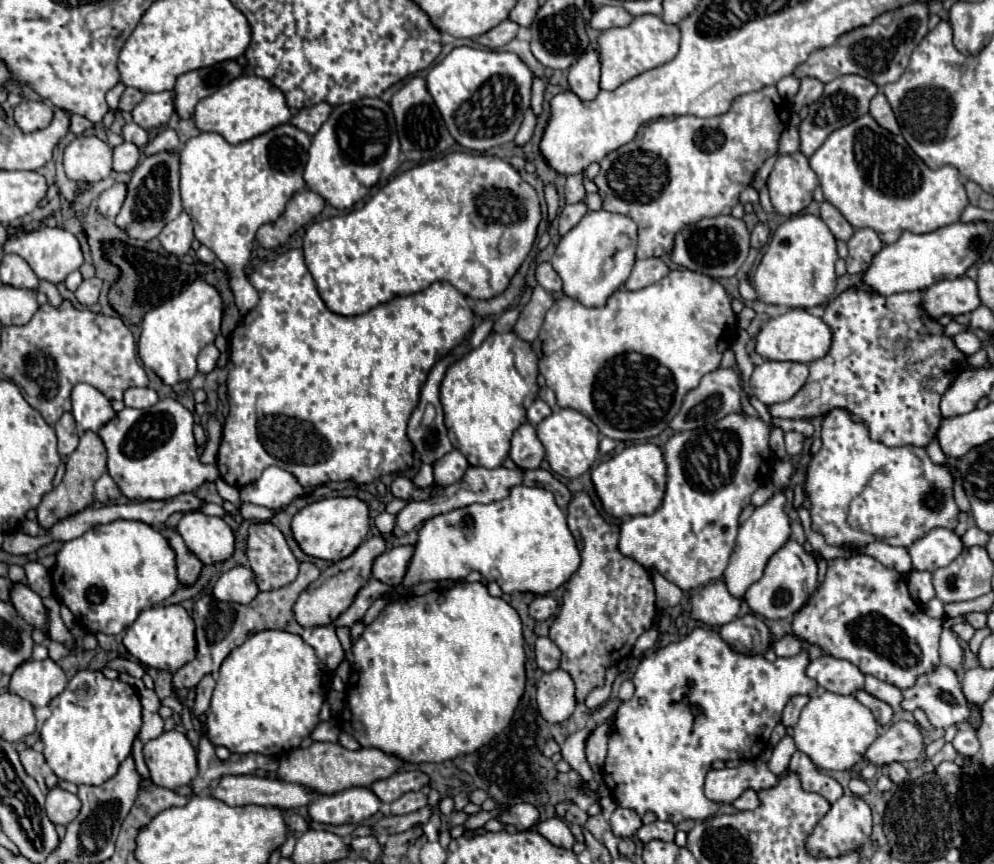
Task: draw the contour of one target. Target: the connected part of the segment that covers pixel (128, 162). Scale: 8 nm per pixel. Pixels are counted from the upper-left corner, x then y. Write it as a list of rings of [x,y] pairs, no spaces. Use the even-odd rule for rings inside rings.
[[[122,142],[120,146],[114,148],[114,170],[116,172],[132,172],[134,166],[140,162],[140,148],[134,144]]]

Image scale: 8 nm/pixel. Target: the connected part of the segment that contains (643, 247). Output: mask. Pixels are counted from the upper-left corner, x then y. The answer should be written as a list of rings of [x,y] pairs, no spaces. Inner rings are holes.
[[[766,86],[762,90],[738,96],[730,112],[724,116],[658,118],[644,128],[642,136],[610,152],[600,162],[600,174],[594,178],[594,182],[600,188],[604,210],[624,214],[638,224],[638,258],[664,256],[670,252],[676,232],[680,232],[686,224],[732,212],[732,208],[738,204],[740,192],[750,186],[764,160],[778,152],[780,134],[788,120],[788,102],[778,94],[776,86]]]

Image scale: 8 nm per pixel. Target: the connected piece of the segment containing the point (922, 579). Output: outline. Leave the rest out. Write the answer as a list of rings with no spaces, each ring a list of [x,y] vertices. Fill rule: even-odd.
[[[910,572],[908,590],[910,590],[912,600],[924,606],[926,602],[930,602],[936,596],[934,584],[932,584],[932,574],[930,572]]]

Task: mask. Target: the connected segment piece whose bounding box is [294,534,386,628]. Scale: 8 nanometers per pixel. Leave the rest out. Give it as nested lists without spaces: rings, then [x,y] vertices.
[[[382,534],[372,536],[368,540],[364,540],[354,554],[350,554],[348,558],[334,562],[328,570],[322,572],[322,576],[318,578],[318,586],[312,586],[308,590],[304,590],[298,596],[298,602],[294,606],[294,616],[298,620],[300,626],[304,628],[314,628],[314,626],[328,626],[330,622],[334,622],[354,600],[356,592],[368,582],[370,578],[370,570],[372,570],[372,562],[376,556],[380,556],[386,550],[386,540]]]

